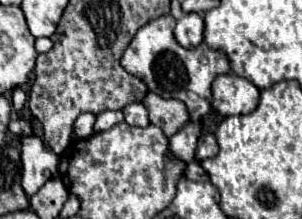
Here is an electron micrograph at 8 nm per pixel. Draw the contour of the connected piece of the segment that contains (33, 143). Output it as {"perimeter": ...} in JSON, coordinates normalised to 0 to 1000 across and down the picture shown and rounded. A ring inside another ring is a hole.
{"perimeter":[[[73,612],[73,858],[93,895],[119,886],[146,831],[192,795],[199,721],[159,685],[119,612]]]}

